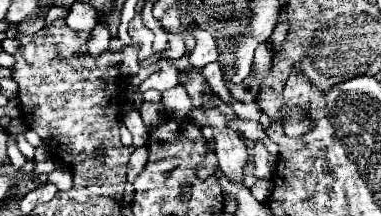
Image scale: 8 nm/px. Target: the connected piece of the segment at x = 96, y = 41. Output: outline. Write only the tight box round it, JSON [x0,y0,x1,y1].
[87,25,109,57]

